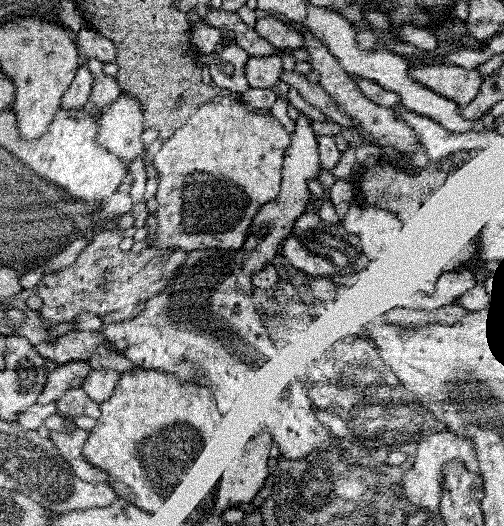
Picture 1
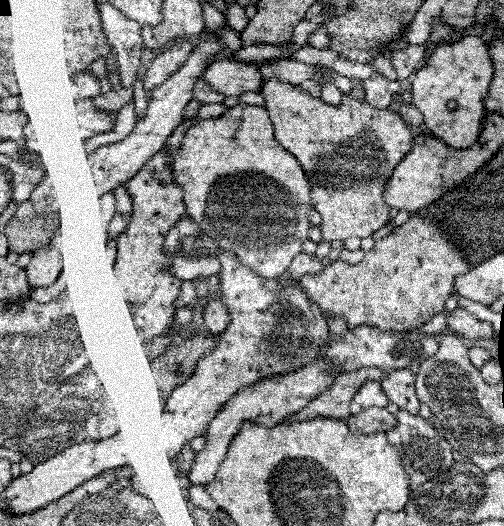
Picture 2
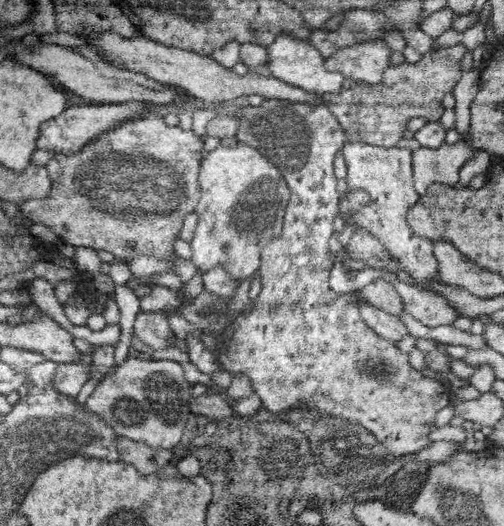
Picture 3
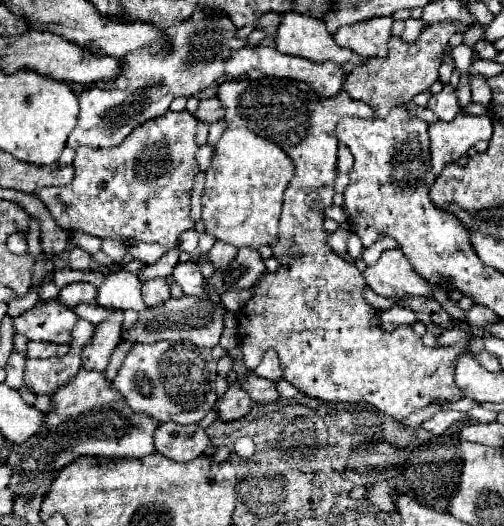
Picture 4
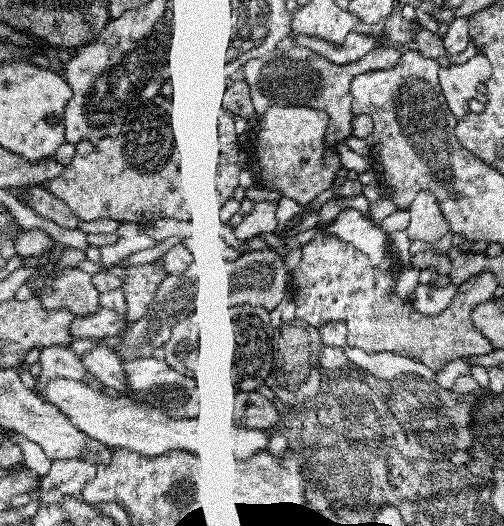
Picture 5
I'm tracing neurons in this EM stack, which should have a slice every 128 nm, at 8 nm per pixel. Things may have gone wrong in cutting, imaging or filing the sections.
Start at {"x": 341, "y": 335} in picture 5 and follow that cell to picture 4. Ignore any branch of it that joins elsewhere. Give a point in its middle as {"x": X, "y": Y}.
{"x": 270, "y": 368}

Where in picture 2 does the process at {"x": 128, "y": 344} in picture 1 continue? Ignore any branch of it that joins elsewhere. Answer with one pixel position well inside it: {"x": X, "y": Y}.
{"x": 271, "y": 331}

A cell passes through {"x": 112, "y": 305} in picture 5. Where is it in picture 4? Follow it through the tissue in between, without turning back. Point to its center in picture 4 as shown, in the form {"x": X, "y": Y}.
{"x": 42, "y": 376}

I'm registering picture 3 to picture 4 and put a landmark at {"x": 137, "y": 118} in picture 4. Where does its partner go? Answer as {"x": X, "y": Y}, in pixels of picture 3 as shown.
{"x": 126, "y": 134}

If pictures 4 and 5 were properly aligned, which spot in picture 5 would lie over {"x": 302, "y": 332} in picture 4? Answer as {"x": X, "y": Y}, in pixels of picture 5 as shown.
{"x": 340, "y": 284}

